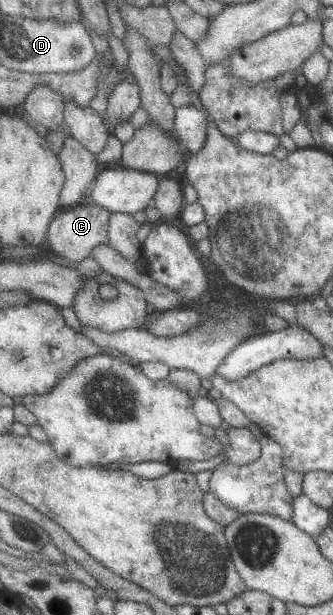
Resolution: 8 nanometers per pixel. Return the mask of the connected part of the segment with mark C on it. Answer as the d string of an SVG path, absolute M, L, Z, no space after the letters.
M90 202L76 206L62 207L52 217L45 235L45 250L58 253L68 261L77 262L90 256L90 251L97 245L107 243L107 221L111 212Z

